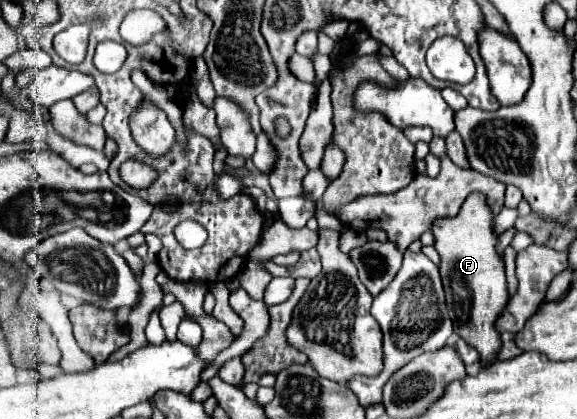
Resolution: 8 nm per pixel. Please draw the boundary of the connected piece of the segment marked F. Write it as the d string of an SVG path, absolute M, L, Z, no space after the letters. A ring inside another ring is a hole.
M470 193L458 215L434 221L432 235L434 247L440 253L440 275L454 333L476 347L482 361L490 361L500 349L500 335L494 329L494 321L500 315L502 305L506 305L508 283L504 259L496 251L498 235L494 233L494 213L486 195Z

